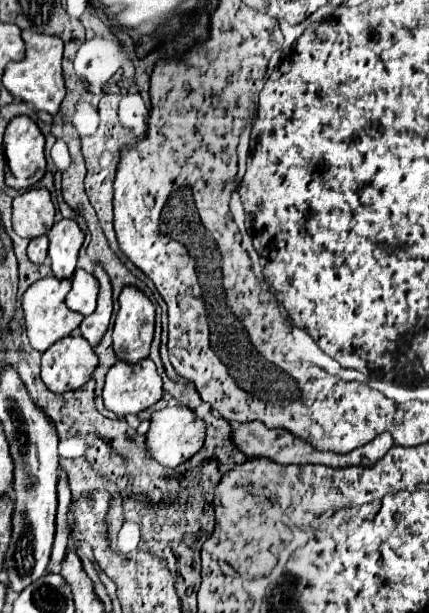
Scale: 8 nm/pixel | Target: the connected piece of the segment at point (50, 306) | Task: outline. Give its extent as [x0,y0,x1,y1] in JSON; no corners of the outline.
[21,276,83,352]

